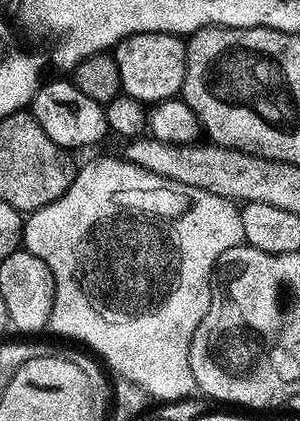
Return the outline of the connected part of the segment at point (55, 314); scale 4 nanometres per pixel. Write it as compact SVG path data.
M105 157L102 161L93 161L90 165L83 166L82 169L80 166L74 172L71 187L67 187L64 195L28 214L24 222L24 248L39 259L43 259L47 267L51 267L51 275L55 279L55 303L51 307L48 328L54 329L61 337L82 341L86 345L82 346L96 354L110 370L113 368L117 377L126 377L131 379L131 383L139 383L139 387L143 387L143 391L147 391L150 398L161 403L188 398L197 389L195 379L191 375L189 348L199 323L203 323L203 315L207 315L207 307L211 307L215 270L218 268L223 251L242 244L245 239L240 208L226 197L211 195L211 191L203 191L199 187L187 187L187 183L175 183L171 179L163 179L163 175L155 175L124 159L116 161L113 157Z

